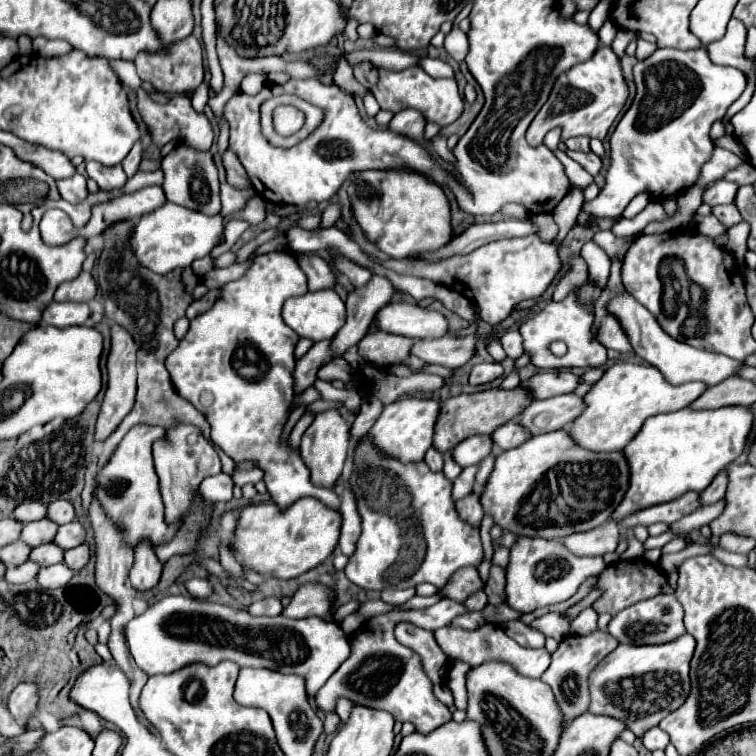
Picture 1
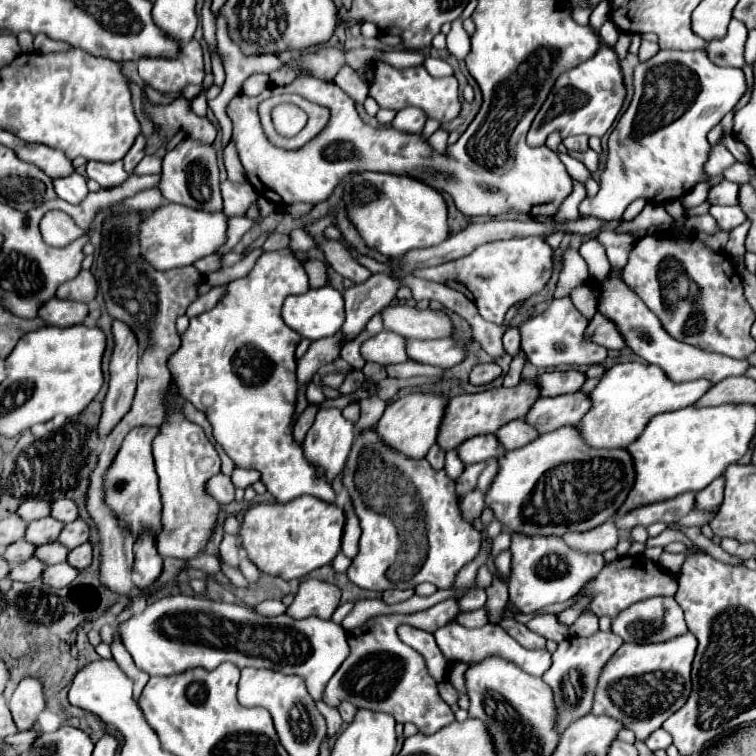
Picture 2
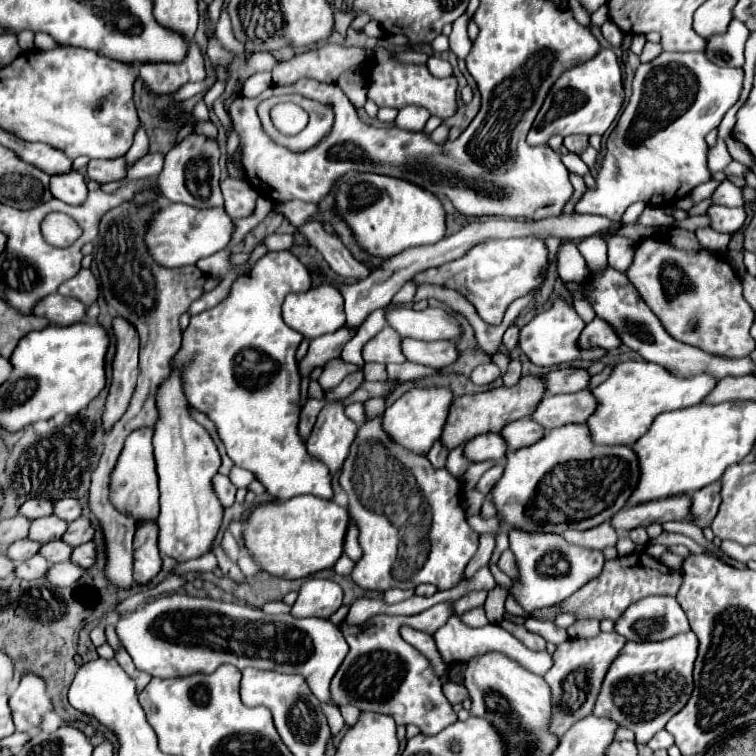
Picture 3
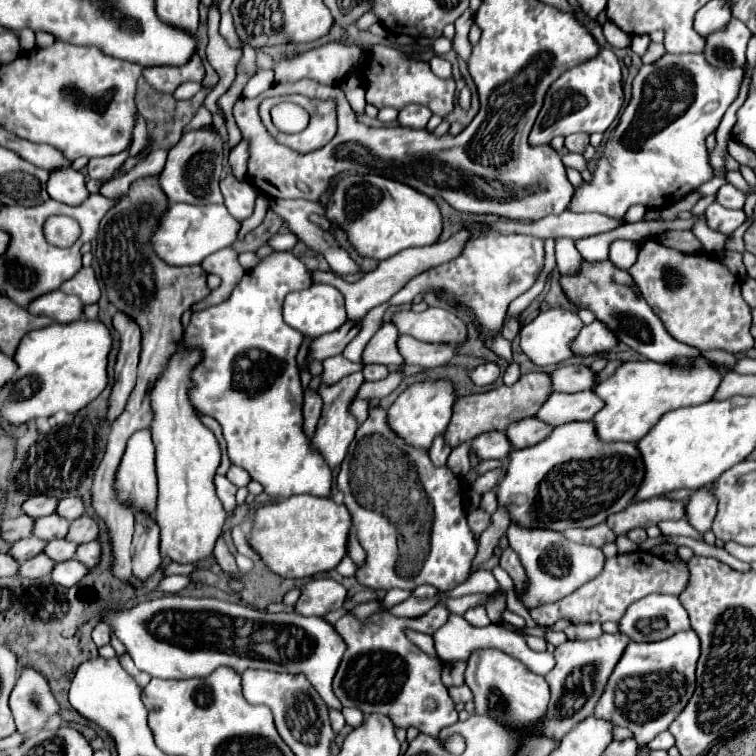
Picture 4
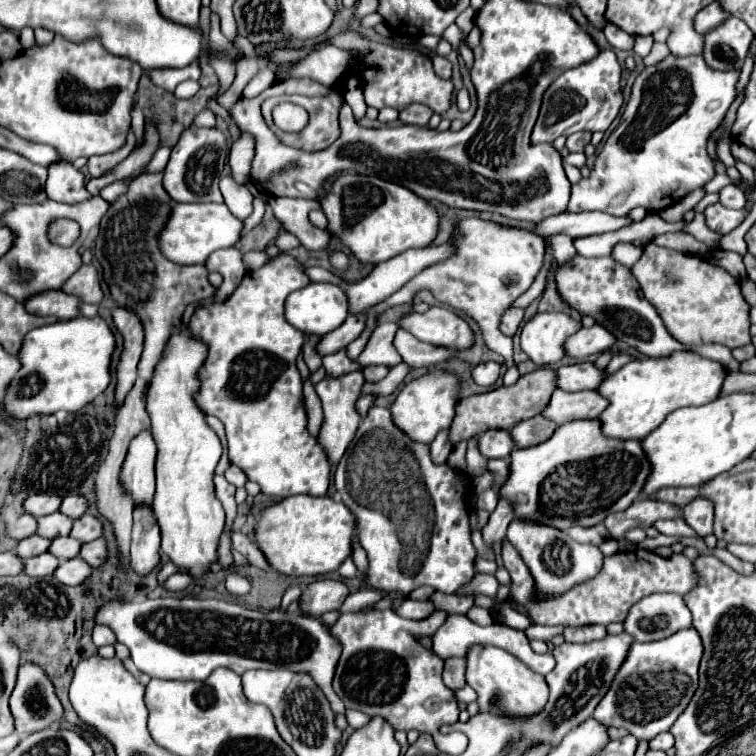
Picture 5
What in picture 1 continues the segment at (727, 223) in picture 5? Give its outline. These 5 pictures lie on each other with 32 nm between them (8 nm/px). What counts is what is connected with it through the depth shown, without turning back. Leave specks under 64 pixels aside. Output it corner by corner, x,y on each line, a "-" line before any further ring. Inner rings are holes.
728,204
728,206
714,206
712,208
712,214
724,224
724,226
734,226
738,222
742,222
742,216
740,212
734,208
734,204

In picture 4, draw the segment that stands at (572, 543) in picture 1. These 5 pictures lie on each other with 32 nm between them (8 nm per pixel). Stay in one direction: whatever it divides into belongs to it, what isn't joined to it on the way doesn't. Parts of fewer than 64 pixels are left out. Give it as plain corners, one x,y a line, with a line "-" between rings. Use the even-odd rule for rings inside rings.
600,524
596,528
588,528
588,530
582,530
582,528
576,528
576,530
568,530
564,532
564,536
572,542
578,542
578,544
588,544
588,546
596,546
596,548
602,548
606,544
612,544
616,541
617,536
608,528
608,524

